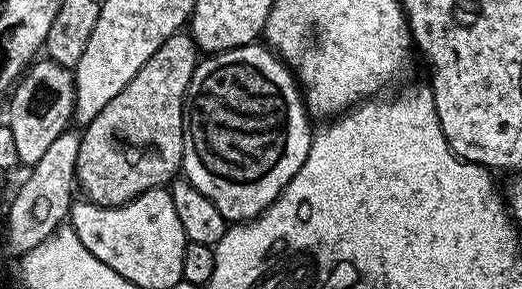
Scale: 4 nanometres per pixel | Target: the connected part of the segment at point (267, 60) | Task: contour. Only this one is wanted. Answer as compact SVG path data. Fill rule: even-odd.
M268 45L240 46L239 48L231 48L218 54L202 57L198 61L195 72L191 76L191 84L185 93L185 131L183 132L183 160L181 161L184 177L207 200L211 200L212 204L215 204L227 223L236 224L238 222L247 222L250 218L258 218L279 197L283 192L283 188L287 188L287 184L295 176L295 172L299 172L299 168L303 168L303 160L307 160L315 133L314 127L309 127L309 122L311 123L311 118L306 111L305 100L302 91L299 89L294 71L286 66L269 49Z

